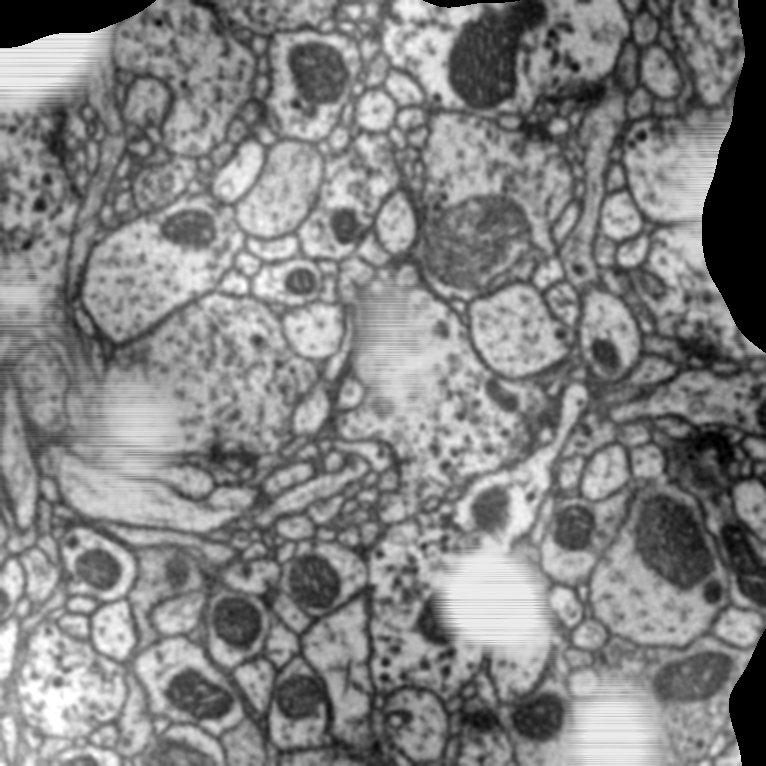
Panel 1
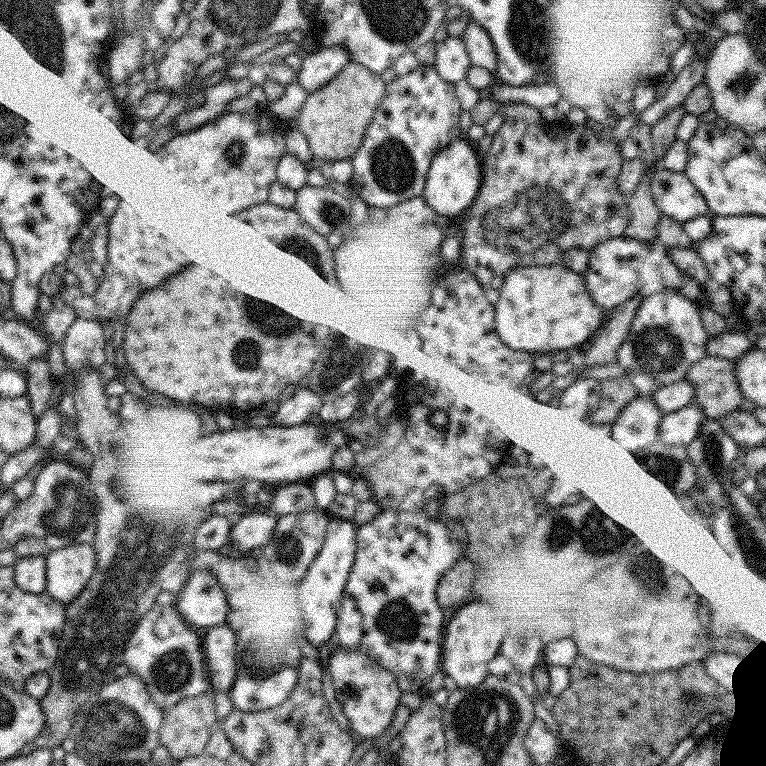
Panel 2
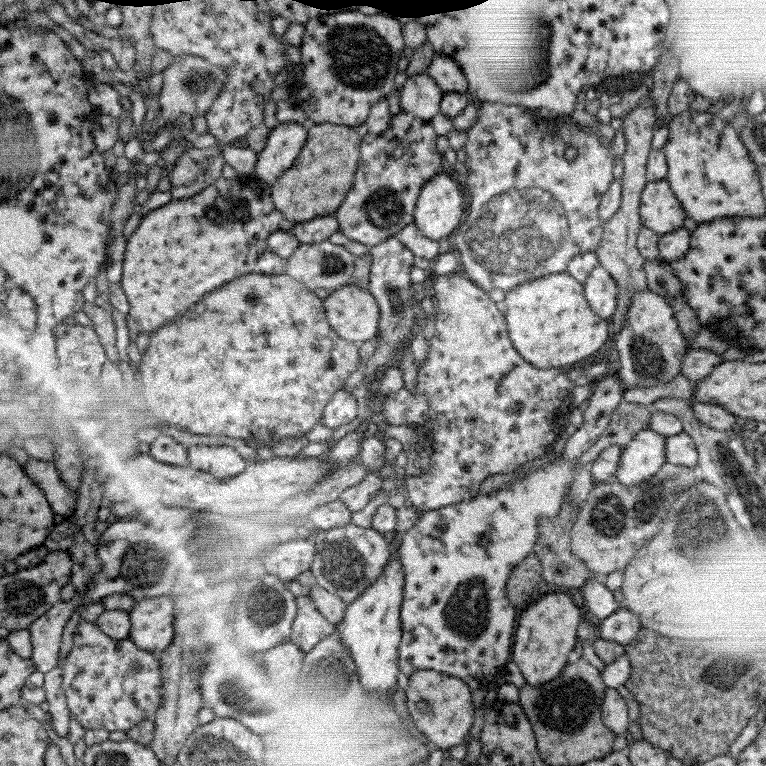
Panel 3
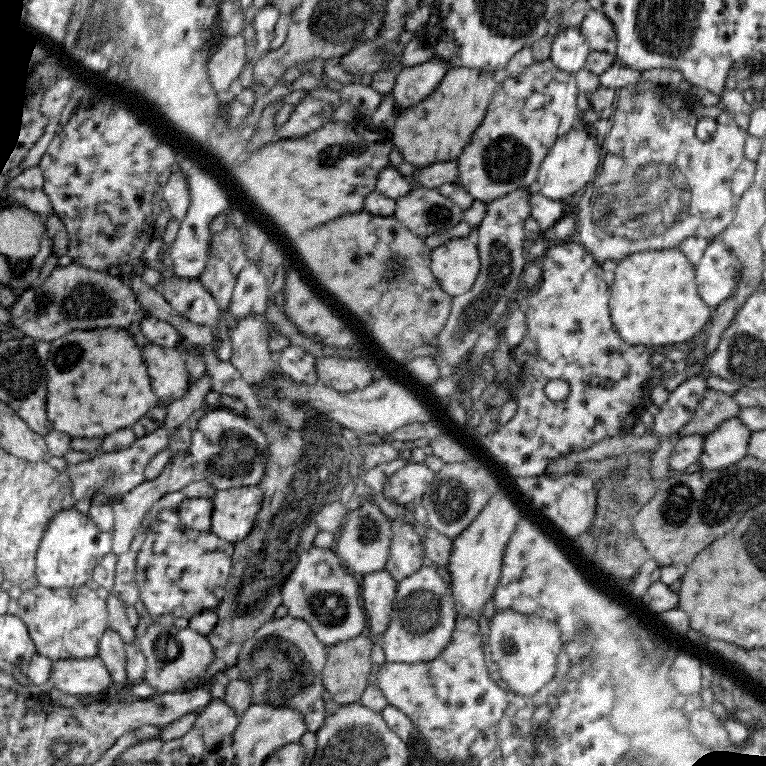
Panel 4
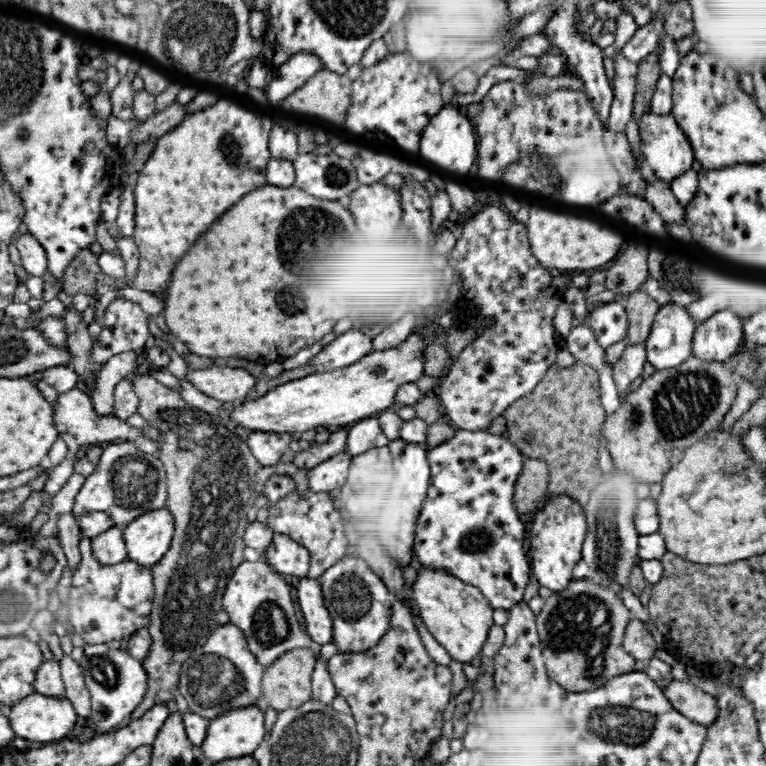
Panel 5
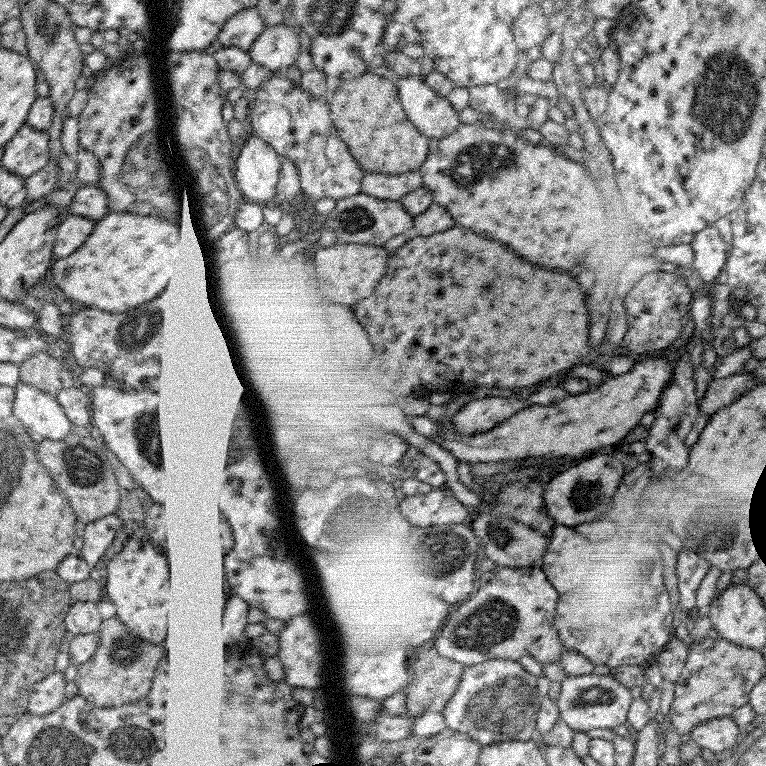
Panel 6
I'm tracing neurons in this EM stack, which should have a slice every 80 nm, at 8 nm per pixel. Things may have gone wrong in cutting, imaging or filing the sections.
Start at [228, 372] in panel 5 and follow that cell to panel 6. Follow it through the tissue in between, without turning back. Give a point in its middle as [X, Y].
[484, 413]

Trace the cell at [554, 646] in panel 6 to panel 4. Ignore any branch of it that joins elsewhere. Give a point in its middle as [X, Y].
[319, 590]

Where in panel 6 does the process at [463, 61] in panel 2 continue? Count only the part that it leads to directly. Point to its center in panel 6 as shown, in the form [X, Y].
[275, 49]

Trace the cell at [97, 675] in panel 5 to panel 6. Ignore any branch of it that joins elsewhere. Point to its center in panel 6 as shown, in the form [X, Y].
[585, 702]

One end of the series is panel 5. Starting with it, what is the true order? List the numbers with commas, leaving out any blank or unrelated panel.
5, 2, 4, 3, 1, 6

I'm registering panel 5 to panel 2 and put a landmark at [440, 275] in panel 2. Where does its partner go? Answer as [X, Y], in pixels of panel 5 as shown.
[464, 202]

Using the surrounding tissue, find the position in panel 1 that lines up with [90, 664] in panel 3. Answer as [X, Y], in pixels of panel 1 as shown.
[46, 669]

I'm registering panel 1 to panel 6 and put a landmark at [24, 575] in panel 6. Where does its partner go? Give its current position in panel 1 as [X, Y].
[636, 638]

